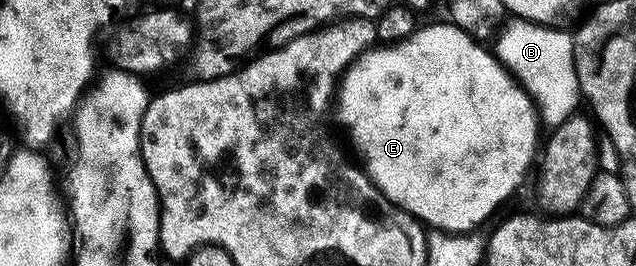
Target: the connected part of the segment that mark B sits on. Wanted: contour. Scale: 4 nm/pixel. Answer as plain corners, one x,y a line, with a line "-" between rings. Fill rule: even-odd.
515,17
500,30
493,43
493,51
515,82
526,91
535,104
538,118
546,126
548,123
548,128
557,128
576,114
578,107
575,106
581,103
581,96
570,30
544,27
542,23
530,23
527,19

